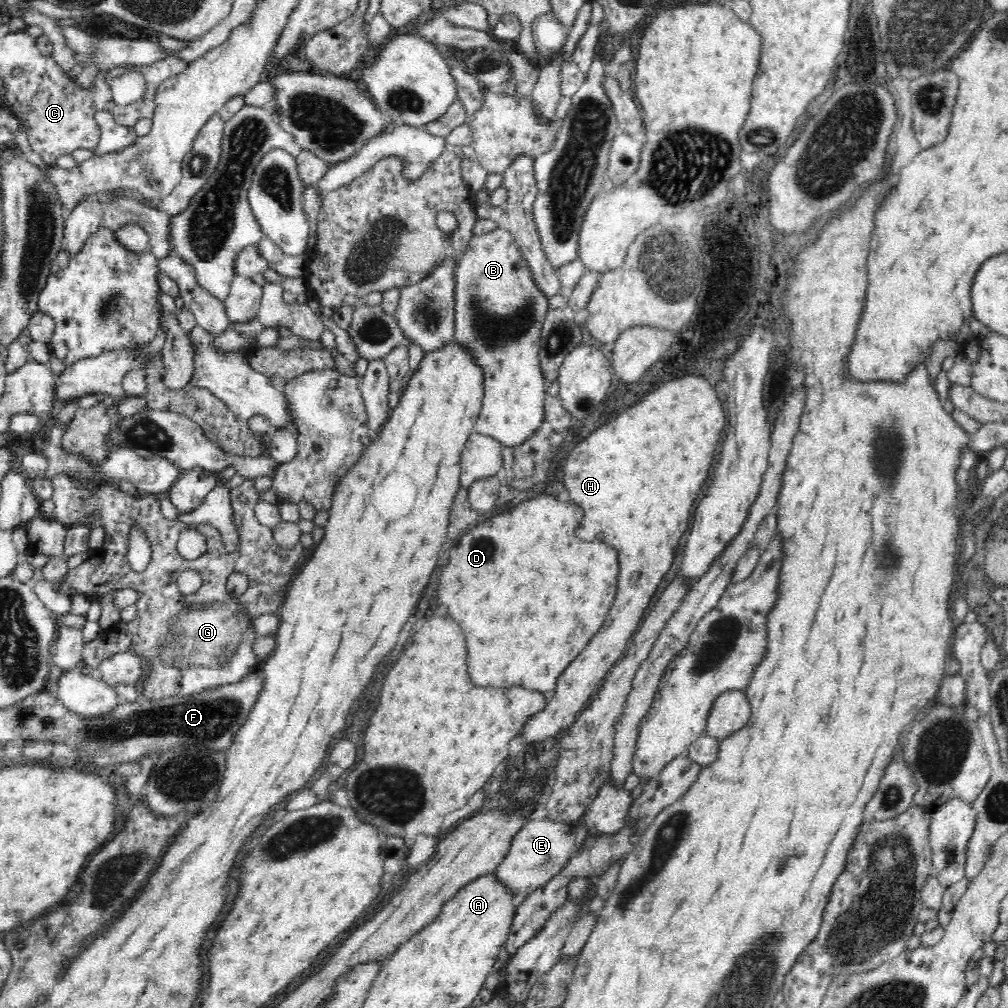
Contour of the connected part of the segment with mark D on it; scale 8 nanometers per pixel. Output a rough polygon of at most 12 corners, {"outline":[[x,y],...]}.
{"outline":[[538,496],[462,530],[438,600],[476,686],[550,692],[616,550]]}

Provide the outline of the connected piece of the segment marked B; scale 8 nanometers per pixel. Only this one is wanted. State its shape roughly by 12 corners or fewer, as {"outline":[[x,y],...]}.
{"outline":[[503,220],[456,266],[454,339],[484,368],[473,426],[543,423],[548,298]]}

